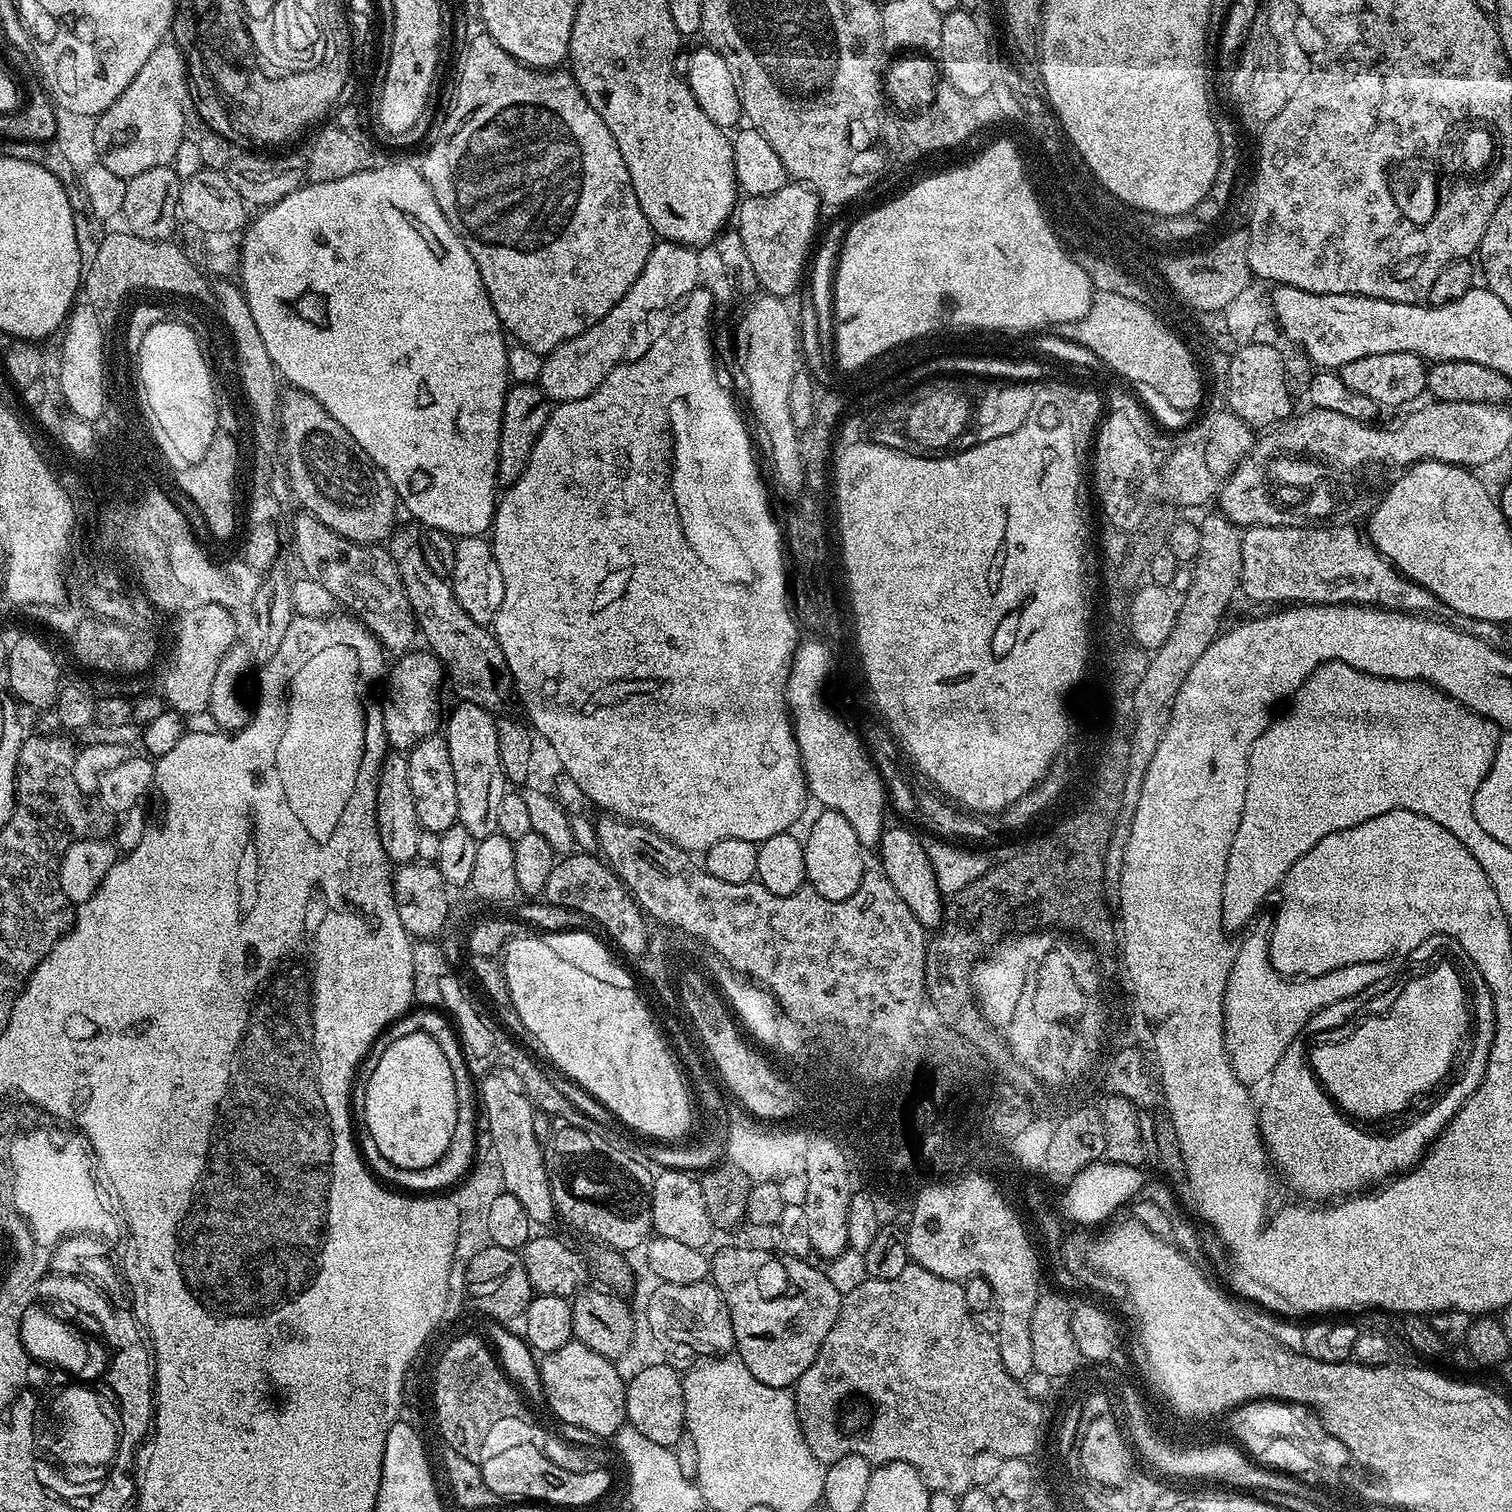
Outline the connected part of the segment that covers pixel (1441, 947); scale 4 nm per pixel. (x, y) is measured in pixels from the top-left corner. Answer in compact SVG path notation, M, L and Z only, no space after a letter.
M1399 808L1398 810L1390 810L1386 814L1380 814L1377 818L1360 823L1358 826L1350 826L1346 830L1338 830L1334 834L1326 834L1326 838L1322 838L1320 842L1316 843L1302 859L1292 863L1288 876L1282 885L1283 892L1284 901L1281 902L1280 909L1276 912L1276 925L1273 926L1272 930L1270 929L1268 944L1269 958L1272 960L1273 966L1285 977L1314 977L1358 962L1378 962L1383 958L1385 952L1403 951L1406 948L1412 948L1413 945L1417 946L1417 949L1405 961L1402 961L1401 969L1393 977L1386 978L1383 981L1387 985L1387 990L1385 992L1377 991L1372 1004L1367 1004L1364 1001L1366 1000L1365 997L1358 995L1348 997L1336 1005L1330 1005L1329 1008L1322 1009L1309 1021L1307 1027L1310 1030L1315 1030L1315 1032L1353 1032L1358 1022L1363 1022L1370 1018L1385 1020L1388 1007L1395 1007L1397 989L1403 985L1410 985L1415 981L1424 979L1424 977L1431 975L1432 971L1441 966L1453 965L1463 977L1465 985L1468 986L1473 980L1483 980L1481 971L1487 971L1488 974L1491 974L1492 959L1488 936L1492 936L1492 934L1488 934L1488 916L1504 916L1502 914L1502 906L1498 906L1498 894L1494 894L1494 886L1490 886L1490 878L1486 878L1486 870L1482 870L1482 866L1478 866L1478 861L1474 858L1474 854L1470 854L1470 850L1466 850L1466 846L1462 846L1462 842L1458 842L1458 838L1454 838L1454 834L1450 834L1450 830L1438 826L1438 822L1434 822L1422 814L1414 814L1410 810Z

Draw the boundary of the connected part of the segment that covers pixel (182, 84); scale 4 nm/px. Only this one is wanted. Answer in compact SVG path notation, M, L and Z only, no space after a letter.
M165 42L157 46L154 54L146 58L142 70L134 74L134 82L122 90L122 94L114 102L114 106L107 108L101 116L95 117L94 127L90 132L90 140L96 143L95 159L118 177L128 179L142 170L156 169L158 166L171 165L177 153L178 146L186 138L184 127L188 124L188 116L184 107L190 104L190 81L186 75L186 65L183 54L175 43Z

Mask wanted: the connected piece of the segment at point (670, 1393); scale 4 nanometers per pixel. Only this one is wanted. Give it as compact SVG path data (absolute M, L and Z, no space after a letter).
M648 1364L638 1369L632 1377L627 1377L624 1393L628 1423L638 1430L638 1434L646 1434L650 1442L658 1442L658 1446L673 1449L679 1435L686 1430L681 1373L676 1373L668 1364Z

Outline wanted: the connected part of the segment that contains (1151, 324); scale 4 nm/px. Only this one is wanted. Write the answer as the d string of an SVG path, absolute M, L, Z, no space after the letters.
M1098 294L1092 297L1092 306L1085 316L1074 322L1062 322L1059 330L1067 340L1088 348L1095 356L1101 356L1102 360L1108 361L1109 365L1118 369L1121 374L1152 384L1157 397L1164 400L1169 409L1177 408L1177 413L1183 414L1191 410L1200 398L1200 382L1188 352L1184 351L1184 347L1181 347L1175 339L1168 336L1168 332L1164 331L1145 309L1137 308L1137 303L1130 298L1117 294Z

